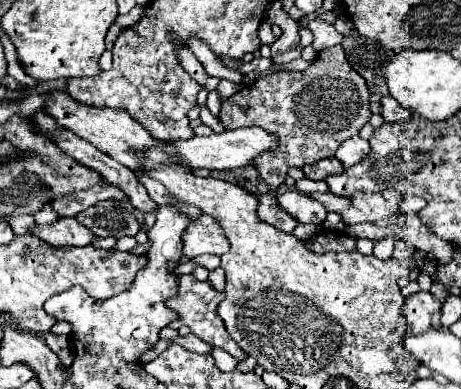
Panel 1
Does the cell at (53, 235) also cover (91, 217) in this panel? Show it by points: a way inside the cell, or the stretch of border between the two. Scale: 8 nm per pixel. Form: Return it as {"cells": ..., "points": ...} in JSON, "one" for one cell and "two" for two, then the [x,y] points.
{"cells":"two","points":[[75,217],[80,224],[84,224],[97,237]]}

